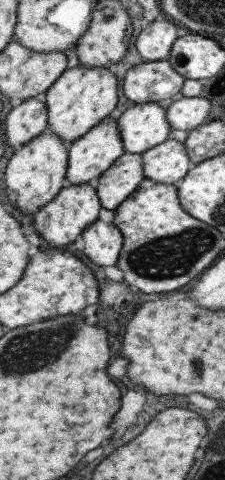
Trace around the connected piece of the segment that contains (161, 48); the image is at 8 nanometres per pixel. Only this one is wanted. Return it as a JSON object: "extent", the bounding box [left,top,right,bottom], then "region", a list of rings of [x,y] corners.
{"extent":[133,20,179,61],"region":[[[169,20],[153,21],[133,37],[139,57],[145,61],[166,59],[171,44],[179,37],[179,29]]]}

